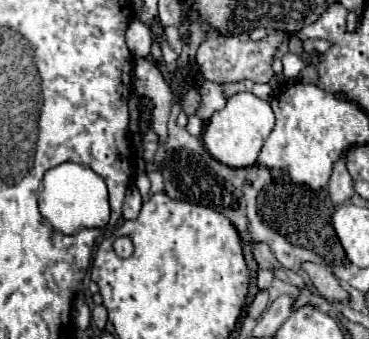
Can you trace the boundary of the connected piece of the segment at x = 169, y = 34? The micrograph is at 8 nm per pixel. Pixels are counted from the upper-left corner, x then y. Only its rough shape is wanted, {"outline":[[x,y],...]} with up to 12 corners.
{"outline":[[166,27],[165,34],[169,45],[178,55],[182,51],[179,30]]}

